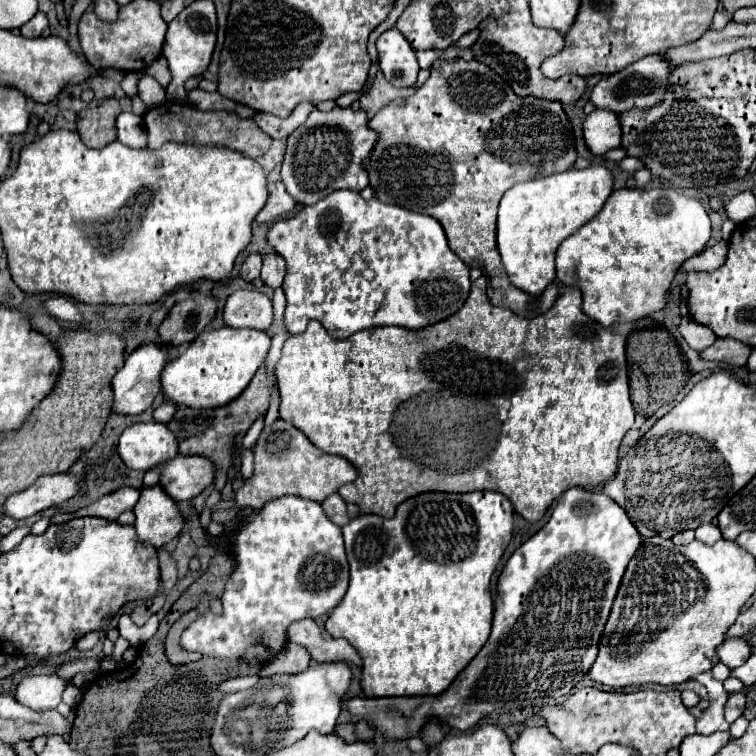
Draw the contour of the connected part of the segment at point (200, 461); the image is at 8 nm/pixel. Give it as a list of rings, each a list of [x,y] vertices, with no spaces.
[[[178,455],[162,467],[164,471],[160,477],[160,485],[176,501],[194,499],[208,485],[212,485],[216,477],[216,465],[212,465],[208,457]]]

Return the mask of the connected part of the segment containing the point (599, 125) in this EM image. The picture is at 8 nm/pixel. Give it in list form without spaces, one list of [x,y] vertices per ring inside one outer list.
[[[594,111],[584,121],[584,139],[594,155],[620,147],[620,123],[612,111]]]

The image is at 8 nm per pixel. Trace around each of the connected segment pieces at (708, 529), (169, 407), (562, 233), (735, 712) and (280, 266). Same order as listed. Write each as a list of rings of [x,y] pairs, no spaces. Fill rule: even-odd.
[[[704,523],[696,529],[696,541],[704,543],[704,545],[714,545],[720,539],[722,539],[722,533],[714,523]]]
[[[166,401],[154,409],[154,419],[162,419],[162,423],[168,423],[174,417],[174,413],[176,413],[176,403]]]
[[[604,165],[586,169],[568,169],[548,177],[532,179],[508,189],[498,209],[498,249],[508,279],[518,289],[540,295],[556,281],[554,257],[558,245],[576,229],[598,215],[604,201],[612,193],[614,177]]]
[[[732,693],[726,701],[726,721],[734,723],[742,713],[744,713],[744,703],[746,697],[742,693]]]
[[[276,253],[264,255],[262,275],[260,275],[260,279],[264,281],[264,285],[268,285],[272,289],[278,289],[282,285],[284,273],[286,273],[286,263],[282,261],[280,255],[276,255]]]

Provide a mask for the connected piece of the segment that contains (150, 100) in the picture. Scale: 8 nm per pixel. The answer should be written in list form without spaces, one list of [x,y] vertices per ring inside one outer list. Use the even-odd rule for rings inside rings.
[[[144,75],[138,83],[138,95],[140,99],[148,105],[148,107],[156,107],[156,105],[162,105],[164,101],[164,89],[160,87],[160,83],[150,77],[150,75]]]

